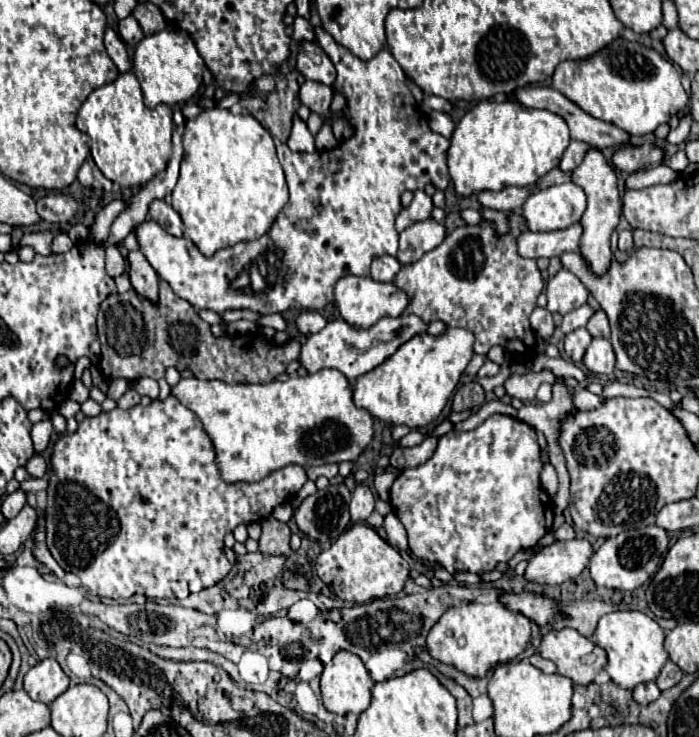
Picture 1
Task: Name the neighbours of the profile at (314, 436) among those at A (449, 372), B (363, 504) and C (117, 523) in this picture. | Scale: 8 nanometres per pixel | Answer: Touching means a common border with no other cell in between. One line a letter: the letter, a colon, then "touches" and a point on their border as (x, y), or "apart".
A: touches (356, 405)
B: apart
C: touches (214, 455)

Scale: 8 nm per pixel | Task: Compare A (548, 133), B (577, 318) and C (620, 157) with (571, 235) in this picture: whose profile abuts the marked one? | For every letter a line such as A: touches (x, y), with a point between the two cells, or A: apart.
A: apart
B: apart
C: apart

